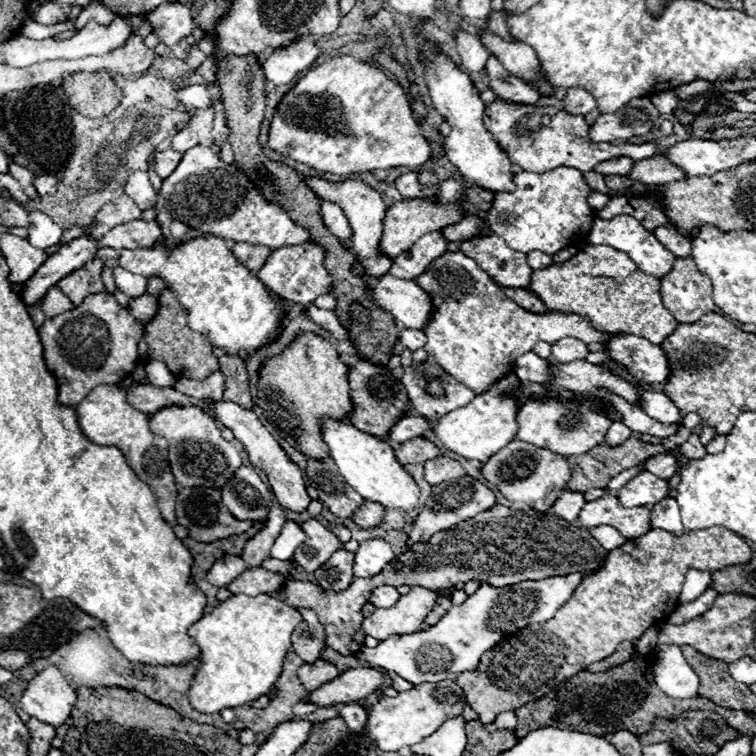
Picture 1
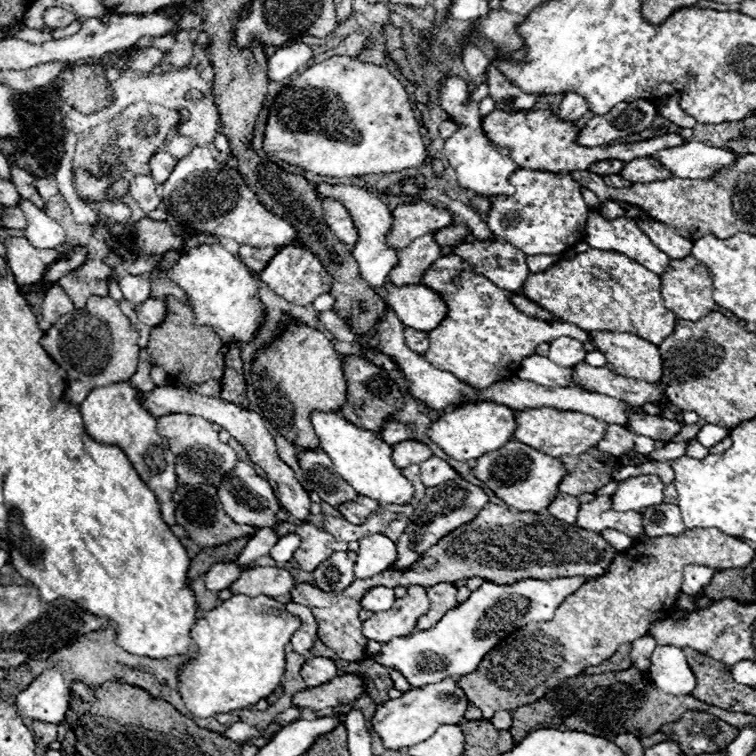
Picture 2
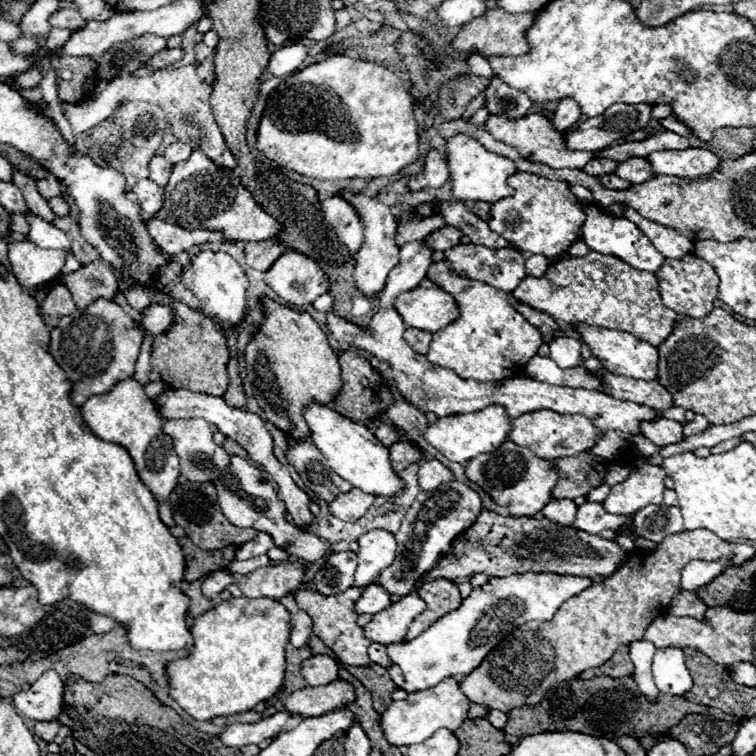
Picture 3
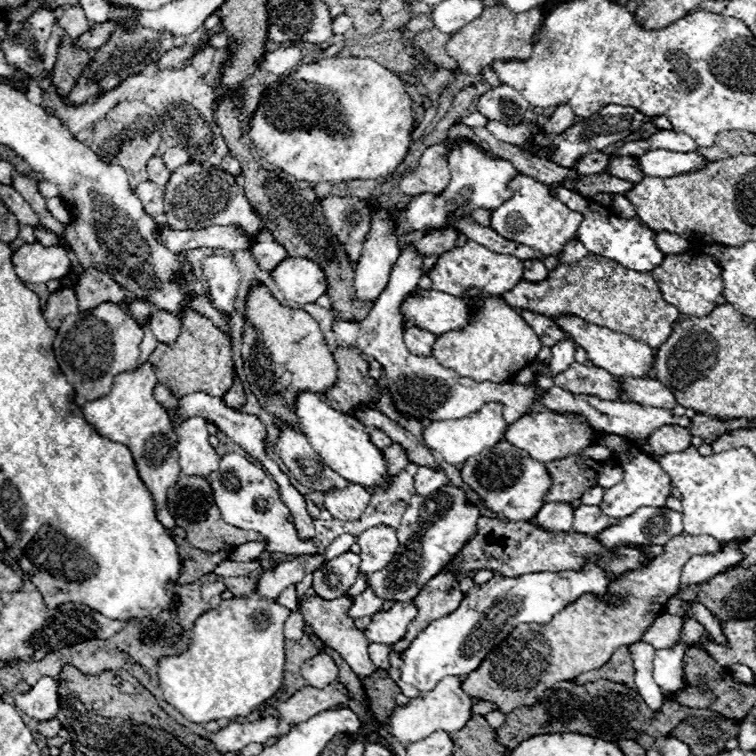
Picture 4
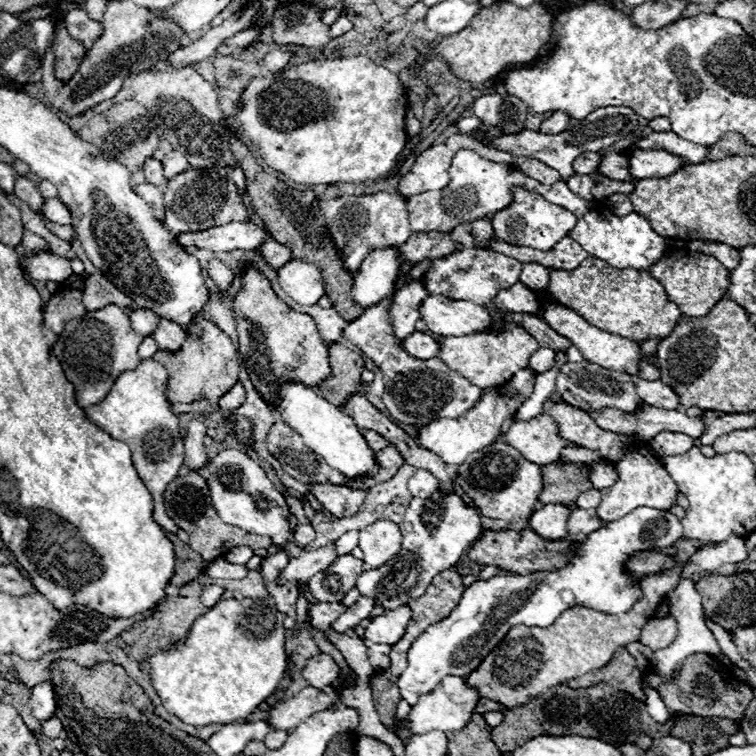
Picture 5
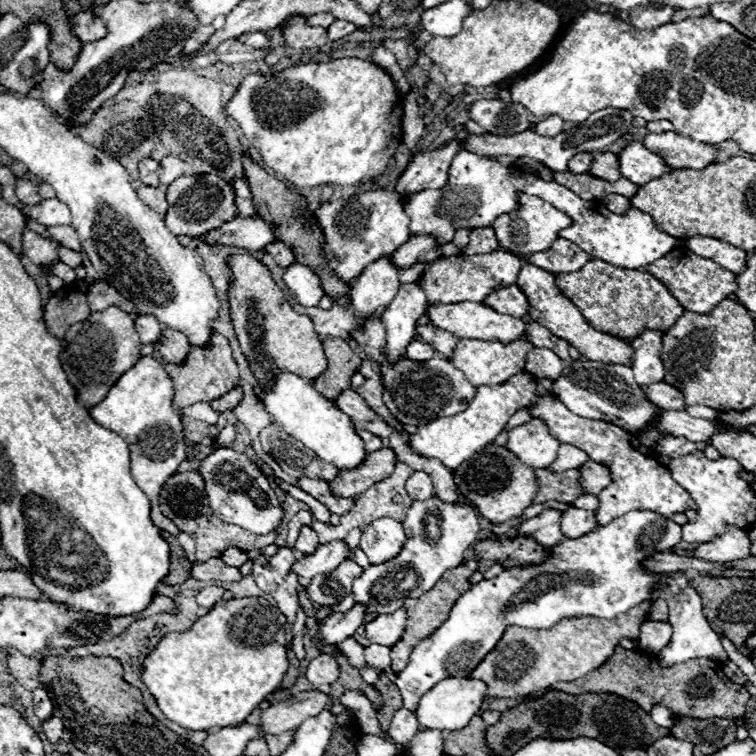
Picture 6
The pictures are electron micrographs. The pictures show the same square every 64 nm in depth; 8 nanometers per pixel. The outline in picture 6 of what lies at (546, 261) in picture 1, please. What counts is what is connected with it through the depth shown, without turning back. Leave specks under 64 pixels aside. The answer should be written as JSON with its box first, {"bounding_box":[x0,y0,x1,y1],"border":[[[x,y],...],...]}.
{"bounding_box":[516,264,632,366],"border":[[[524,264],[520,270],[520,280],[516,282],[524,292],[530,302],[530,312],[528,318],[536,320],[544,328],[548,328],[554,336],[568,340],[570,346],[574,346],[582,356],[586,356],[592,362],[602,362],[602,364],[628,364],[632,366],[632,346],[624,342],[622,338],[614,338],[610,334],[604,334],[600,330],[594,330],[580,310],[566,298],[562,296],[556,286],[554,286],[554,276],[550,272],[544,272],[542,268],[536,268],[534,264]]]}

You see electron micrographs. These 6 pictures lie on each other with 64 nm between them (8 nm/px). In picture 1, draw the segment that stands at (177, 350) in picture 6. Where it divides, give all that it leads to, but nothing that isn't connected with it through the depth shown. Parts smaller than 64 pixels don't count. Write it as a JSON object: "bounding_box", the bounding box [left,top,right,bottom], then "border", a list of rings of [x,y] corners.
{"bounding_box":[128,294,158,322],"border":[[[152,294],[138,296],[138,298],[130,300],[130,306],[128,306],[128,312],[132,312],[132,316],[136,316],[142,322],[152,320],[156,310],[158,310],[158,298]]]}

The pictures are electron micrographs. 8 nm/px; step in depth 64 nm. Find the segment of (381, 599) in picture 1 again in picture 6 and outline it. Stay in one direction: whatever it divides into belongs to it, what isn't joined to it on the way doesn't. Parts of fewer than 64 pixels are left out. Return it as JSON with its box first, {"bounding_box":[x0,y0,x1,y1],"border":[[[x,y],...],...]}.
{"bounding_box":[320,604,366,644],"border":[[[354,604],[348,612],[338,612],[334,616],[328,616],[324,624],[320,624],[320,636],[324,644],[338,644],[340,640],[346,640],[356,632],[356,628],[364,622],[366,606]]]}

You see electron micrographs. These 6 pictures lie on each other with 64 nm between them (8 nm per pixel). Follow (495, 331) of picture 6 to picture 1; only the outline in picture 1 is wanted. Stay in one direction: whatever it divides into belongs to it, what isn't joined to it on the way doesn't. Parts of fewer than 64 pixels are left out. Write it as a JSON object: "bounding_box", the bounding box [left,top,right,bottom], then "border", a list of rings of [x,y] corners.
{"bounding_box":[366,274,432,330],"border":[[[392,274],[366,278],[372,300],[380,304],[402,328],[422,330],[432,316],[428,294],[414,280],[400,280]]]}

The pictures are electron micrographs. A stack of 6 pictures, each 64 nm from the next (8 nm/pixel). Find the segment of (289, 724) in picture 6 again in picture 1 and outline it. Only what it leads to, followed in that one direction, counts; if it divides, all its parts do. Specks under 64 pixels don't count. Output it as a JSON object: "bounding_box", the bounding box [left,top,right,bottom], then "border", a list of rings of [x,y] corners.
{"bounding_box":[304,668,384,706],"border":[[[350,668],[336,676],[336,680],[322,684],[316,692],[310,692],[304,702],[318,706],[330,706],[338,702],[358,702],[372,694],[384,682],[384,672],[374,668]]]}

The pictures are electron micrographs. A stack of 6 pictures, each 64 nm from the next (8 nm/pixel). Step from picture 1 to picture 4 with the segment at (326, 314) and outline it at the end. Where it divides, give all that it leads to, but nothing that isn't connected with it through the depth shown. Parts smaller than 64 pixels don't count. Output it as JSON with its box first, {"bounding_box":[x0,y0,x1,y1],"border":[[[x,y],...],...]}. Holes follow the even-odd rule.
{"bounding_box":[332,300,690,440],"border":[[[376,300],[372,306],[372,312],[360,322],[344,321],[340,318],[334,320],[332,330],[335,336],[344,340],[346,344],[360,348],[364,354],[376,358],[384,370],[386,370],[386,388],[396,402],[396,406],[414,418],[430,418],[430,420],[448,420],[448,418],[462,418],[478,408],[482,408],[488,402],[500,402],[504,404],[503,417],[507,424],[516,422],[530,404],[538,396],[538,386],[524,386],[516,382],[474,382],[470,378],[458,376],[454,370],[448,370],[440,366],[434,358],[420,358],[412,354],[404,340],[404,320],[400,314],[402,300]],[[552,386],[550,390],[546,390],[542,394],[542,404],[546,410],[552,412],[578,412],[584,414],[588,418],[588,422],[592,424],[594,430],[598,432],[608,432],[608,434],[620,434],[632,440],[646,440],[648,434],[654,428],[660,428],[664,424],[678,424],[682,428],[688,428],[690,420],[686,416],[674,418],[668,410],[664,408],[648,408],[648,406],[640,406],[636,402],[610,402],[610,400],[600,400],[598,396],[584,396],[584,394],[572,394],[572,392],[564,392],[558,386]]]}

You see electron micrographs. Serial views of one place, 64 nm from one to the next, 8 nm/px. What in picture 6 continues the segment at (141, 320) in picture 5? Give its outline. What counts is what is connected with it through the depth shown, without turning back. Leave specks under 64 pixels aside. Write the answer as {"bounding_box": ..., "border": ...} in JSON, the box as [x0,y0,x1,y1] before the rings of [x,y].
{"bounding_box":[134,314,162,344],"border":[[[138,314],[138,316],[134,318],[134,328],[136,328],[142,344],[148,344],[148,342],[158,344],[156,340],[160,338],[162,326],[160,326],[160,322],[158,322],[152,314]]]}

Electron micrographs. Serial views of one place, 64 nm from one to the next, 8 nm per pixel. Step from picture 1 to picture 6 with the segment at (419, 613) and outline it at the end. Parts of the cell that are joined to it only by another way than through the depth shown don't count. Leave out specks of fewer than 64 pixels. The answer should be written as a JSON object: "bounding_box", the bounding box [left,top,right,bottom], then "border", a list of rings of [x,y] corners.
{"bounding_box":[366,608,408,646],"border":[[[404,608],[392,614],[380,614],[372,622],[366,624],[366,638],[372,644],[394,646],[402,638],[406,622],[408,622],[408,614]]]}

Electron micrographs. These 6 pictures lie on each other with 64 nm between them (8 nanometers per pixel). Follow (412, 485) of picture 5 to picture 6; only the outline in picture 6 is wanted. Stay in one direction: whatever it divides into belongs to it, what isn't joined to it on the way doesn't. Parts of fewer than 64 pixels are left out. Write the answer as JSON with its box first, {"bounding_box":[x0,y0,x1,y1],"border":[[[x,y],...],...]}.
{"bounding_box":[406,472,434,500],"border":[[[414,472],[406,480],[406,492],[412,500],[428,500],[428,496],[434,496],[432,478],[426,472]]]}

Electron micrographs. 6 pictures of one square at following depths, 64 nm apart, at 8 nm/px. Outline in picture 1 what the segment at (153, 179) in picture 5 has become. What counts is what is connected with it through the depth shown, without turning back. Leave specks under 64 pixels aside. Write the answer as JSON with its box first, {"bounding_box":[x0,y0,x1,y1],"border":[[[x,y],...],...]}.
{"bounding_box":[156,150,182,178],"border":[[[176,150],[158,152],[158,154],[156,154],[156,172],[158,172],[158,176],[160,176],[160,178],[170,176],[170,174],[176,170],[176,166],[180,164],[180,160],[182,160],[182,154],[176,152]]]}

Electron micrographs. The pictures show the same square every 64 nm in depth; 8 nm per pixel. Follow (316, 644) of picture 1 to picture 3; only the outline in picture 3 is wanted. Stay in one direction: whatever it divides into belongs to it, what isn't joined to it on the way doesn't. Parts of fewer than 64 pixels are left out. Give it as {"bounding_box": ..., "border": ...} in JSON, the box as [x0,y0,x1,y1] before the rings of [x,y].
{"bounding_box":[280,592,314,648],"border":[[[290,592],[288,596],[282,596],[282,598],[280,598],[280,604],[284,604],[284,606],[288,608],[288,612],[292,614],[292,624],[294,624],[294,628],[292,628],[292,632],[290,632],[290,642],[292,642],[292,646],[294,646],[294,648],[304,648],[304,646],[308,644],[310,634],[312,634],[312,628],[314,628],[312,618],[310,618],[304,610],[298,608],[298,604],[294,602],[292,592]]]}

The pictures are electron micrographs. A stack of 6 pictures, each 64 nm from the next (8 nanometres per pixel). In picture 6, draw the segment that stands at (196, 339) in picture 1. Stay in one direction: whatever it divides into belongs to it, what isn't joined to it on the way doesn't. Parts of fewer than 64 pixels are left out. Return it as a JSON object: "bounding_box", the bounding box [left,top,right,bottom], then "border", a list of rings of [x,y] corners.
{"bounding_box":[166,330,240,406],"border":[[[216,330],[212,332],[208,346],[190,344],[186,360],[180,366],[166,364],[166,372],[170,374],[172,384],[174,384],[172,402],[176,406],[190,406],[190,404],[196,404],[202,400],[212,402],[212,400],[224,396],[224,392],[230,392],[232,388],[236,388],[238,380],[240,380],[240,372],[238,372],[238,364],[236,364],[234,356],[232,356],[232,348],[230,348],[228,340],[222,334],[218,334]]]}

